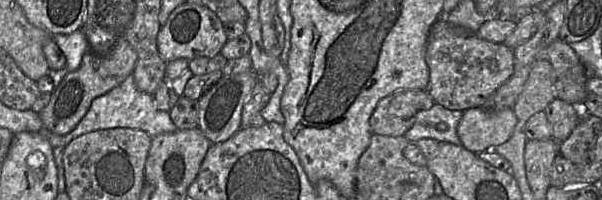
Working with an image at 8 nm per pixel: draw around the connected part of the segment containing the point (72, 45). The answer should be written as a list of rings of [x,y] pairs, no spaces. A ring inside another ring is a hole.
[[[83,29],[69,34],[51,35],[51,37],[66,57],[65,67],[52,70],[49,74],[56,87],[67,73],[78,69],[84,54],[92,51],[92,49]]]

